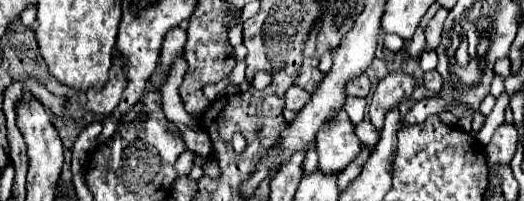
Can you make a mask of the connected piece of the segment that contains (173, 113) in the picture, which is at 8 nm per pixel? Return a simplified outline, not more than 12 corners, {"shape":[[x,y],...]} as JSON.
{"shape":[[184,57],[174,63],[162,87],[162,109],[168,121],[198,129],[198,119],[186,113],[178,87],[186,73]]}

